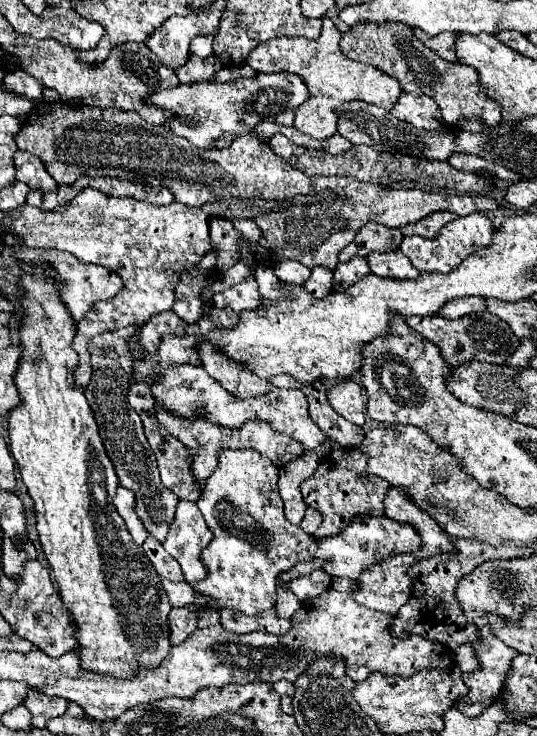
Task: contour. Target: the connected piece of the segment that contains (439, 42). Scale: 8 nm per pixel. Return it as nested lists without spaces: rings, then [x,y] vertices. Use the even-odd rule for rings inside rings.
[[[416,28],[414,34],[416,34],[416,38],[418,38],[420,42],[424,42],[424,46],[432,48],[434,52],[438,52],[444,60],[450,60],[450,62],[456,60],[456,50],[454,50],[454,46],[456,46],[458,34],[446,32],[446,34],[438,34],[438,36],[428,36],[428,34],[422,32],[420,28]]]

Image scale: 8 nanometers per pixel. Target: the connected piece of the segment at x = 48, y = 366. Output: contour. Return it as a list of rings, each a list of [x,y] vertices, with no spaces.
[[[28,266],[22,268],[22,286],[26,294],[20,302],[26,318],[20,330],[20,344],[24,346],[24,352],[14,376],[22,404],[10,412],[10,450],[18,462],[22,482],[34,500],[36,530],[58,582],[62,604],[76,626],[74,638],[78,642],[76,650],[80,654],[80,668],[98,674],[112,674],[116,678],[134,678],[140,668],[156,670],[168,656],[168,650],[172,648],[168,626],[172,606],[162,588],[162,578],[146,558],[142,546],[134,544],[124,520],[114,508],[112,498],[118,486],[118,476],[98,436],[92,408],[82,394],[84,390],[78,388],[72,378],[78,362],[78,354],[72,348],[72,316],[60,298],[56,298],[56,286],[44,278],[44,266],[38,270],[28,270]]]

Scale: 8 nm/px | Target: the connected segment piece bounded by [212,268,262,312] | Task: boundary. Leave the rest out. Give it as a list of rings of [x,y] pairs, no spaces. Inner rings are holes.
[[[250,268],[250,270],[252,270],[250,278],[246,278],[244,282],[234,284],[234,286],[212,296],[216,308],[242,312],[242,310],[256,310],[262,304],[262,298],[260,298],[260,292],[258,292],[258,282],[254,278],[256,268]]]

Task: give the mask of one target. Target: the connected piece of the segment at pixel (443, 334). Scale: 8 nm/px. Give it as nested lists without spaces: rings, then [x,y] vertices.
[[[484,312],[480,316],[462,316],[456,320],[448,318],[408,318],[406,322],[412,330],[416,330],[422,338],[438,346],[440,356],[448,366],[458,366],[468,360],[480,360],[480,362],[490,362],[490,364],[504,364],[520,346],[520,338],[514,336],[510,326],[492,316],[490,312]]]

